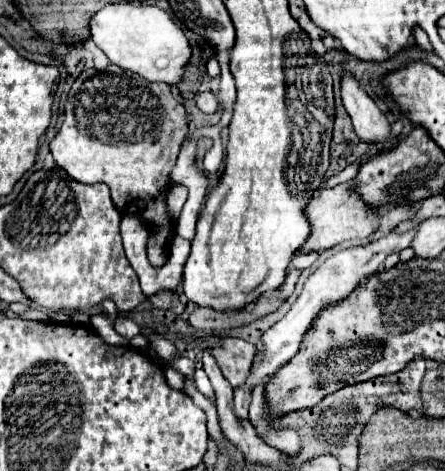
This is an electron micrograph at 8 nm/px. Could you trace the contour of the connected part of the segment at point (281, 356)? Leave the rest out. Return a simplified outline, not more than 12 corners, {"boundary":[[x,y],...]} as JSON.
{"boundary":[[389,233],[325,259],[291,309],[263,333],[263,361],[235,389],[247,419],[249,391],[285,365],[327,305],[345,299],[413,233]]}

